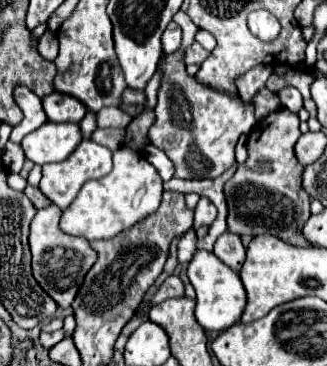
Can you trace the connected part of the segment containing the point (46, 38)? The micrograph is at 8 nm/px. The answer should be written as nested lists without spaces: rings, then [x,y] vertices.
[[[46,31],[38,42],[38,51],[40,55],[48,60],[54,61],[58,55],[59,43],[57,34],[53,31]]]

